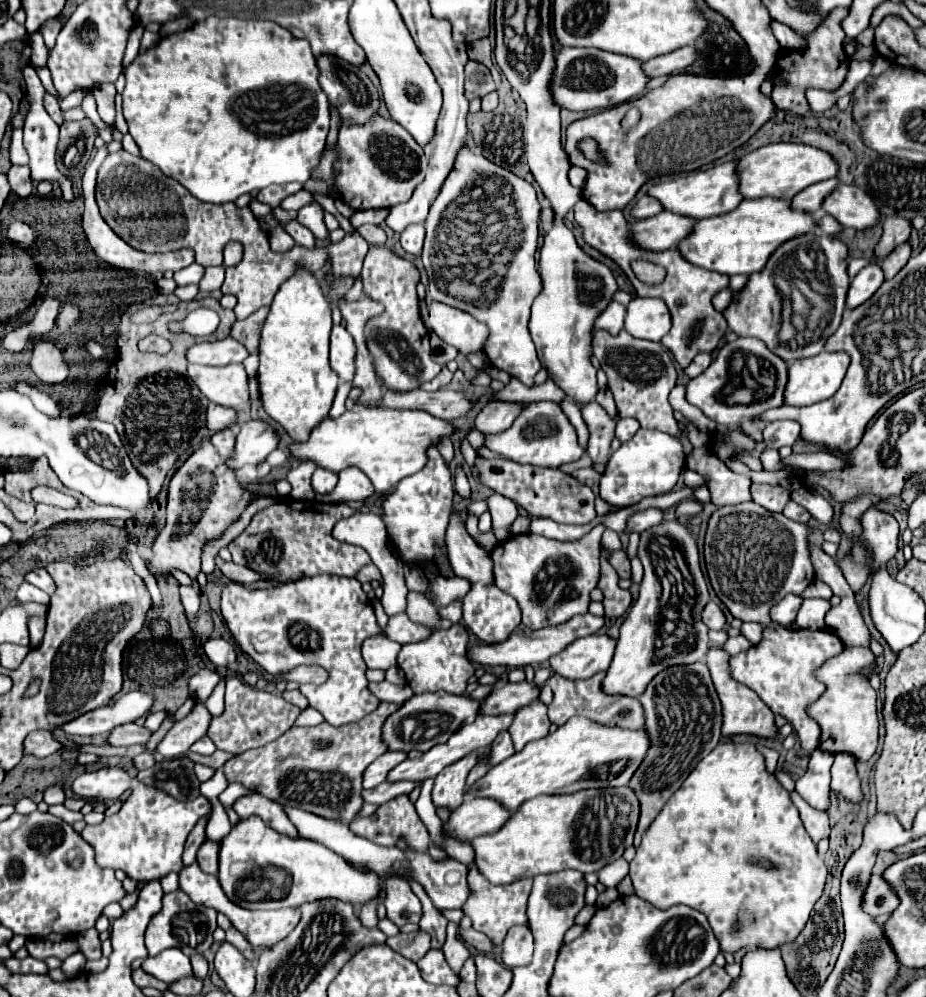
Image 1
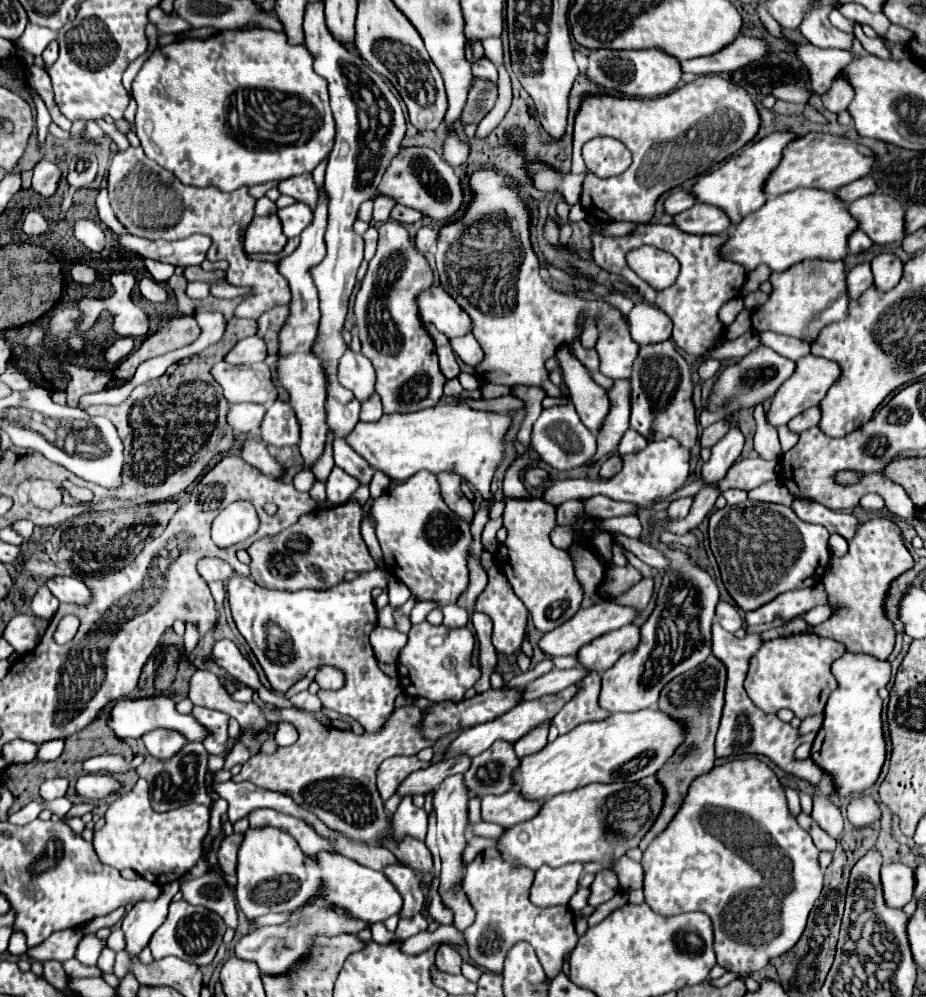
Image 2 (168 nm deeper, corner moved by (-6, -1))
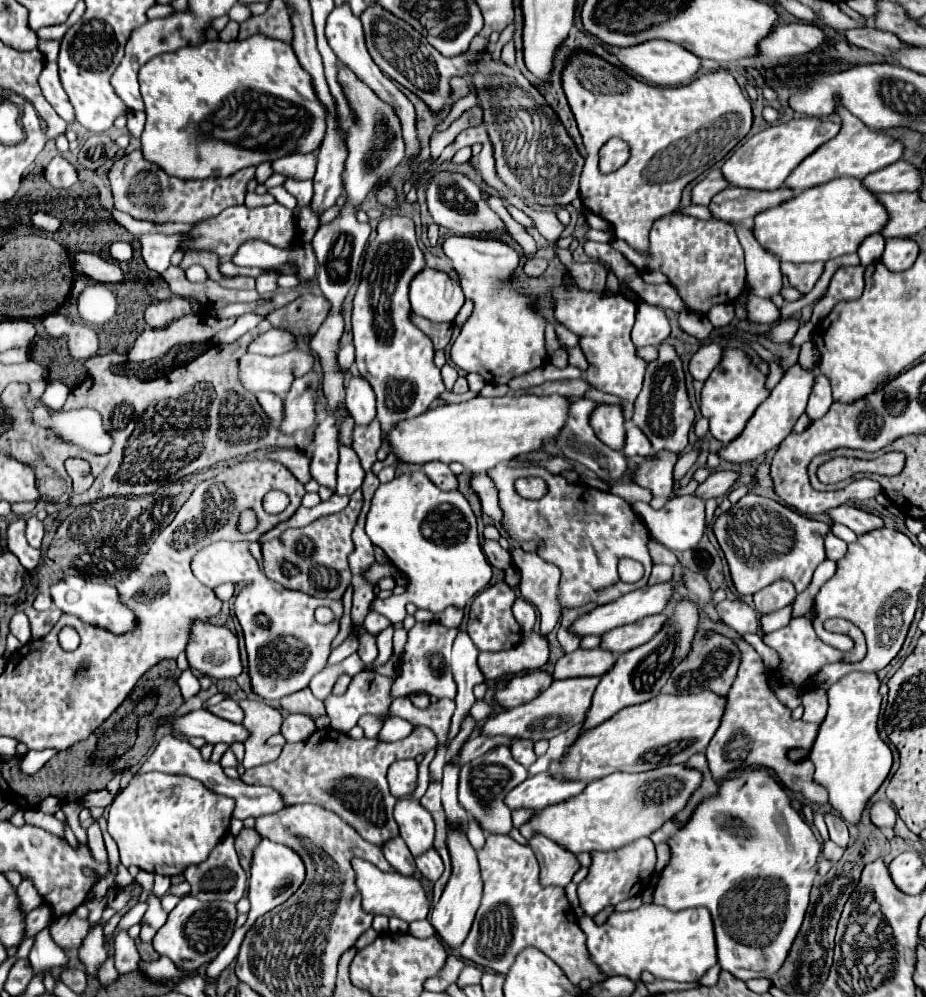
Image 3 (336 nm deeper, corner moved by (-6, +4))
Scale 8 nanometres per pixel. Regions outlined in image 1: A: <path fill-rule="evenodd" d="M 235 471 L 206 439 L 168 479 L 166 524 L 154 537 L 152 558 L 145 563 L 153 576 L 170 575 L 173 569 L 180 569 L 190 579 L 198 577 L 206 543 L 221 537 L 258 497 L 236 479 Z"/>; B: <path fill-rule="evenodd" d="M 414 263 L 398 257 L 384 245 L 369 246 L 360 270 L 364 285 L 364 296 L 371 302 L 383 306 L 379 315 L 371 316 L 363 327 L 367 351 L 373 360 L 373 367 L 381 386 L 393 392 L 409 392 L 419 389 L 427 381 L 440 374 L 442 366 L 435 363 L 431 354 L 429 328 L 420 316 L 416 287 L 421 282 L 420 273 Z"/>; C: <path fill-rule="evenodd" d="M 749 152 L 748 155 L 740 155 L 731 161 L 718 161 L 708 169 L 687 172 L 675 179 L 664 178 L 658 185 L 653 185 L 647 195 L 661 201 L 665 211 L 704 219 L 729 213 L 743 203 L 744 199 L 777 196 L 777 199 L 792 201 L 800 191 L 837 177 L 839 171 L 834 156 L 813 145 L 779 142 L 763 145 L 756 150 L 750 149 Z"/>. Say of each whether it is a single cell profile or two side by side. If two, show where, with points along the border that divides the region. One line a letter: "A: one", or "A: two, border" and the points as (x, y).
A: one
B: one
C: two, border (739, 157), (737, 168), (738, 189), (745, 198)

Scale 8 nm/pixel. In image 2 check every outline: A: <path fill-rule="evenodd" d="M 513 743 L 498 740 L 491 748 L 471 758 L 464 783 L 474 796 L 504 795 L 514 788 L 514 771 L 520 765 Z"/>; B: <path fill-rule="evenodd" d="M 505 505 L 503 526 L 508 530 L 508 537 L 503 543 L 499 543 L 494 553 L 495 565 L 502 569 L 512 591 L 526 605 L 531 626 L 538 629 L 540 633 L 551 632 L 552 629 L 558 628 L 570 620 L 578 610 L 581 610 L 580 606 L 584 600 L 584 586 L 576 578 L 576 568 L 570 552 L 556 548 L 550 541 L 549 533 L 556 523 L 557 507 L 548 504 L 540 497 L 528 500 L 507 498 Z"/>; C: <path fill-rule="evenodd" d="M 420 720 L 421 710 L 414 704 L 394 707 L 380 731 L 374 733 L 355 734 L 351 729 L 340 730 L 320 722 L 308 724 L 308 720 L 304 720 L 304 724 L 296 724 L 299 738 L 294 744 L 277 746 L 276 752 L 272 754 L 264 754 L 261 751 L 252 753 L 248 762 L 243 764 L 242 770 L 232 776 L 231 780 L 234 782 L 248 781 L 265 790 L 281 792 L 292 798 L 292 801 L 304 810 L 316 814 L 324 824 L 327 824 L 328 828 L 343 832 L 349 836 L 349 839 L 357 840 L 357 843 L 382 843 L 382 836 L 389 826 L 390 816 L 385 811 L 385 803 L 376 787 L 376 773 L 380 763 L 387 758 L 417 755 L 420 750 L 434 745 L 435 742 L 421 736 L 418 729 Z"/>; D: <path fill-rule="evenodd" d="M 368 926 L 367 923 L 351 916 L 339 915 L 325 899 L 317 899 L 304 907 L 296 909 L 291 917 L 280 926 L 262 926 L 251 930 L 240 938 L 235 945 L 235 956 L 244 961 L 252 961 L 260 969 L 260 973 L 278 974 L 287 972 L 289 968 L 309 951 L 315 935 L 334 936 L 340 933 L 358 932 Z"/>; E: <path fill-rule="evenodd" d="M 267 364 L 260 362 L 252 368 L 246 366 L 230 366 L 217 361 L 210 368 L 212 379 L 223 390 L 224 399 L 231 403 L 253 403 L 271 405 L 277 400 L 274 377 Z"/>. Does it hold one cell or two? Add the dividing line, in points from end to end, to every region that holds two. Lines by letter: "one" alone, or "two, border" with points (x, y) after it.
A: one
B: one
C: one
D: one
E: one

